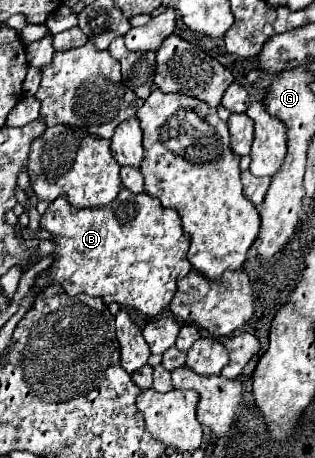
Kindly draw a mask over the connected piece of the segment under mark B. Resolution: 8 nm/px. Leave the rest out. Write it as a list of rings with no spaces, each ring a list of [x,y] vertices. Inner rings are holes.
[[[123,188],[117,198],[105,206],[105,208],[83,208],[83,210],[75,210],[69,202],[67,202],[67,196],[59,196],[57,200],[53,200],[47,208],[47,212],[41,216],[41,228],[51,232],[51,242],[55,244],[55,250],[53,250],[53,262],[51,266],[47,268],[47,286],[51,284],[59,284],[67,296],[75,296],[75,294],[87,294],[87,296],[99,296],[103,300],[103,304],[111,304],[111,302],[117,302],[121,306],[129,306],[129,308],[135,308],[147,316],[157,316],[163,308],[169,306],[169,302],[173,300],[175,296],[175,290],[177,290],[177,280],[181,280],[183,276],[187,276],[191,272],[191,264],[187,260],[187,250],[189,250],[189,238],[181,232],[181,222],[179,222],[179,214],[171,208],[163,208],[159,200],[151,198],[149,194],[133,194],[131,190]]]

